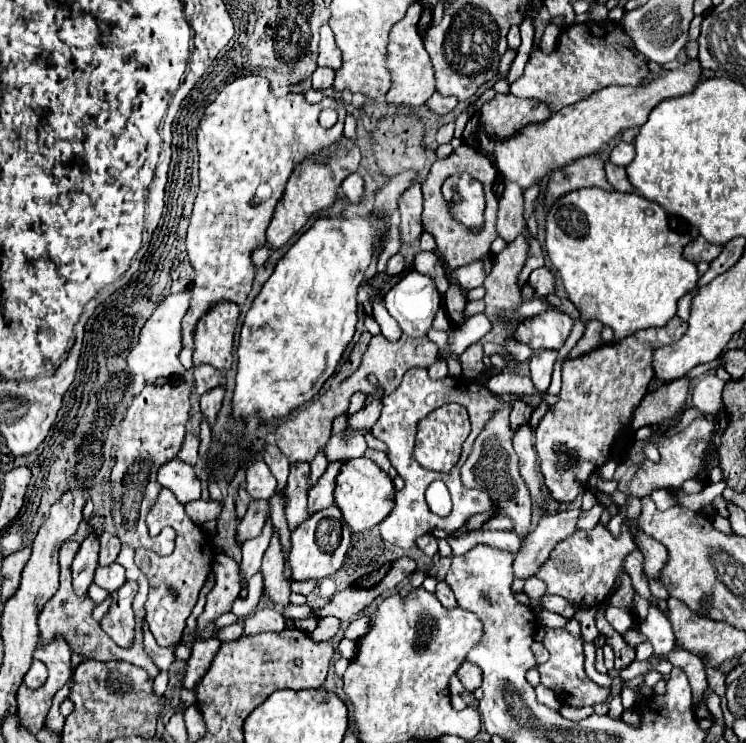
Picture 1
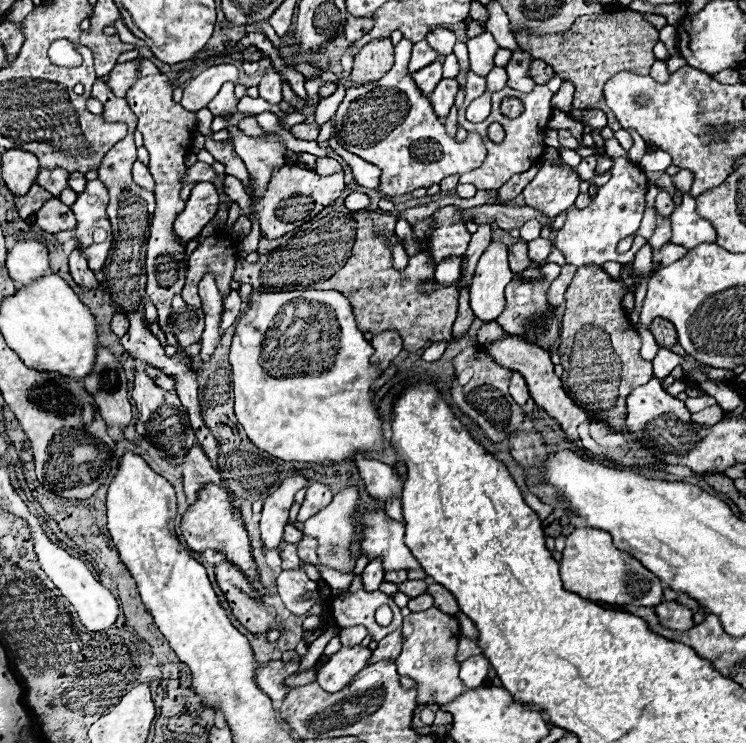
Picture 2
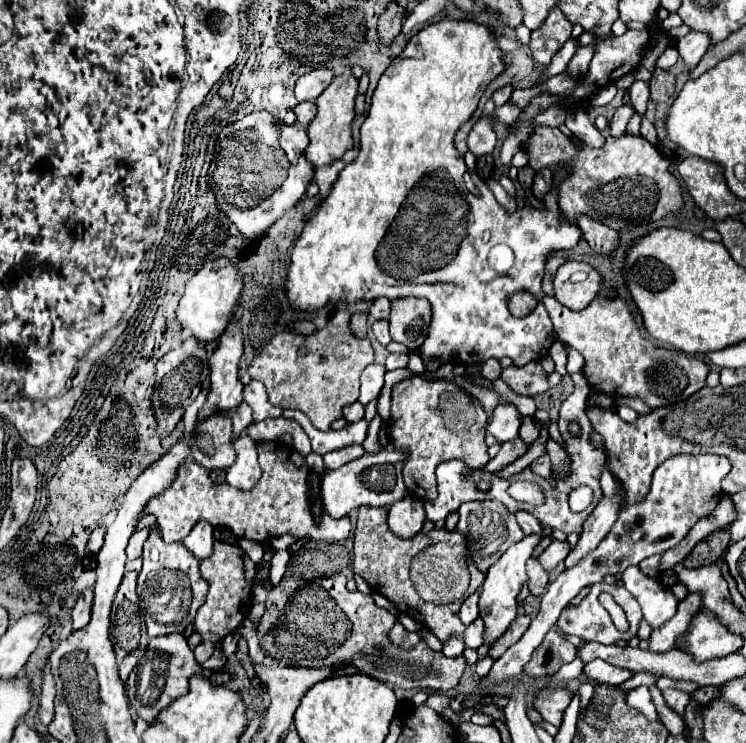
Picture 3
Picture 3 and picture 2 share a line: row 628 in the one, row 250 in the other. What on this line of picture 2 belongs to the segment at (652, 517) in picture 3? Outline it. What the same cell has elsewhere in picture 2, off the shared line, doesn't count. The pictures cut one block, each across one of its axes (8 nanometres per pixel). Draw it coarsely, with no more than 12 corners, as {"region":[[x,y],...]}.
{"region":[[546,238],[528,242],[532,262],[542,262],[550,254],[552,242]]}

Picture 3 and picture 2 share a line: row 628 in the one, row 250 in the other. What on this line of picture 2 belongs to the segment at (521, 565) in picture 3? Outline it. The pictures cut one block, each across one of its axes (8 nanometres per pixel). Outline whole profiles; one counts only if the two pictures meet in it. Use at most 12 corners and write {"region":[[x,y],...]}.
{"region":[[492,242],[470,284],[470,308],[490,322],[504,312],[506,244]]}

